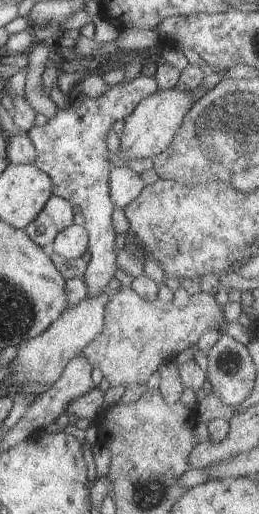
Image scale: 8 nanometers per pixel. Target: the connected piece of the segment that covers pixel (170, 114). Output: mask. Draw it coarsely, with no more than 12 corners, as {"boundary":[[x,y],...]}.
{"boundary":[[205,92],[145,97],[125,119],[121,159],[153,158]]}

